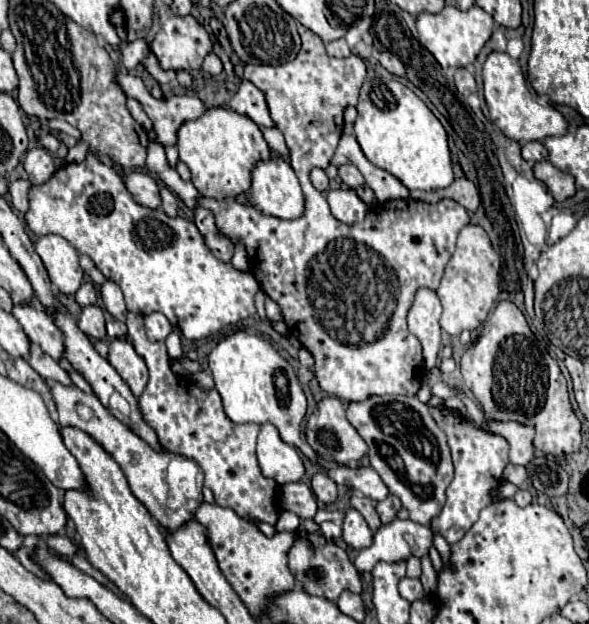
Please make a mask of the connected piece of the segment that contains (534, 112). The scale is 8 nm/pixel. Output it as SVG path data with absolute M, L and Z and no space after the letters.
M492 51L484 61L482 79L484 79L484 97L490 111L490 119L506 137L514 141L522 141L522 139L544 141L546 137L566 133L566 121L562 113L558 113L550 105L540 105L536 97L530 95L530 89L526 85L518 59L512 59L508 53Z

